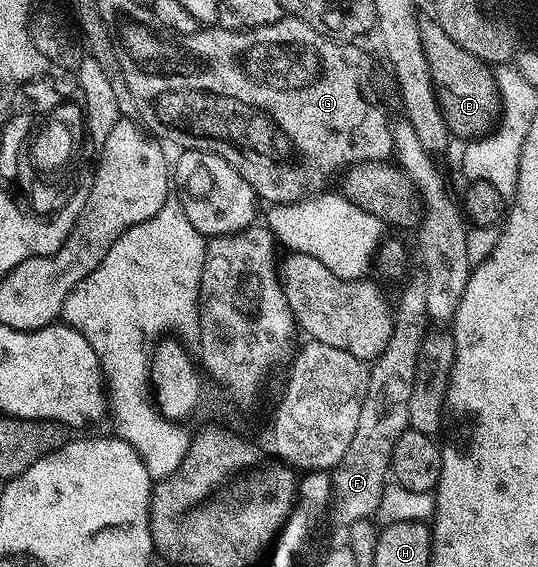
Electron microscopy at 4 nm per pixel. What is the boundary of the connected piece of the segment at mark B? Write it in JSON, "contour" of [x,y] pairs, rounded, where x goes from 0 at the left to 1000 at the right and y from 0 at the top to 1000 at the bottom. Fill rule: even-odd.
{"contour":[[[814,44],[786,48],[786,85],[797,108],[801,145],[809,150],[816,190],[823,194],[823,210],[840,240],[853,243],[855,238],[861,249],[896,240],[914,222],[929,194],[928,164],[907,113],[857,86]]]}

